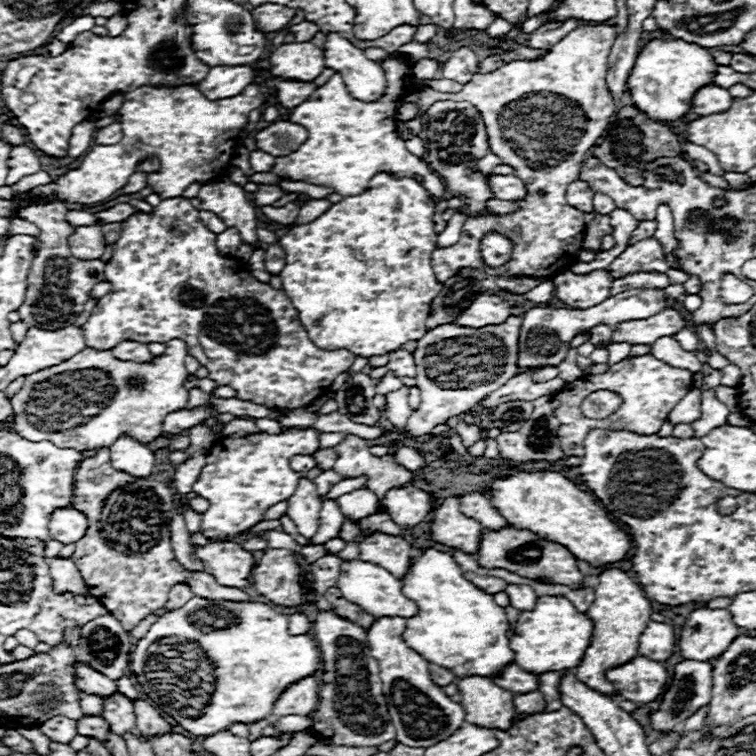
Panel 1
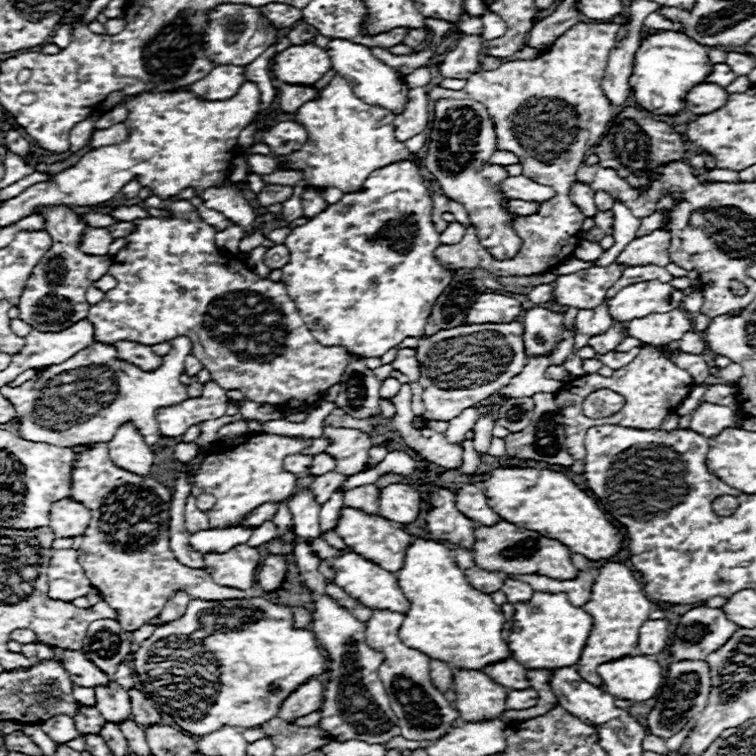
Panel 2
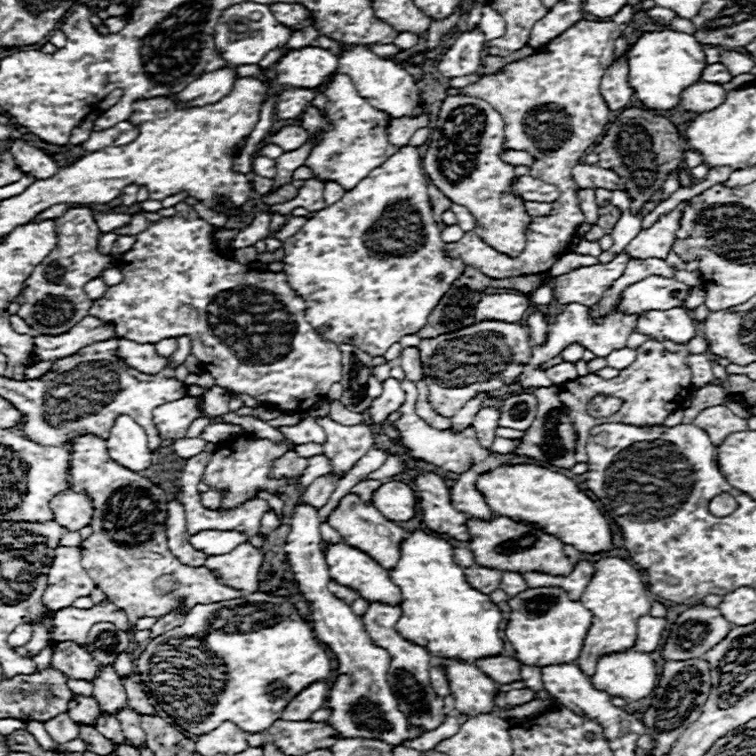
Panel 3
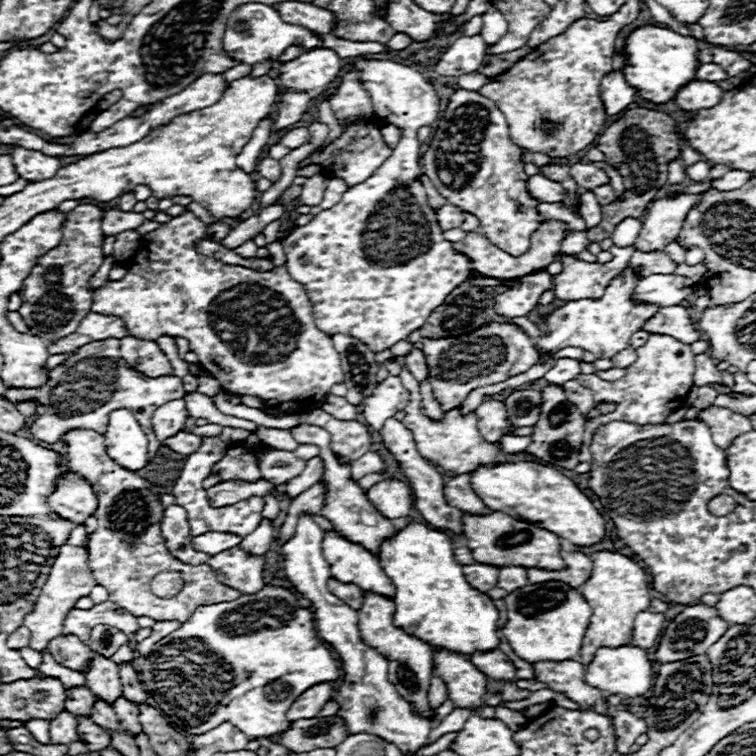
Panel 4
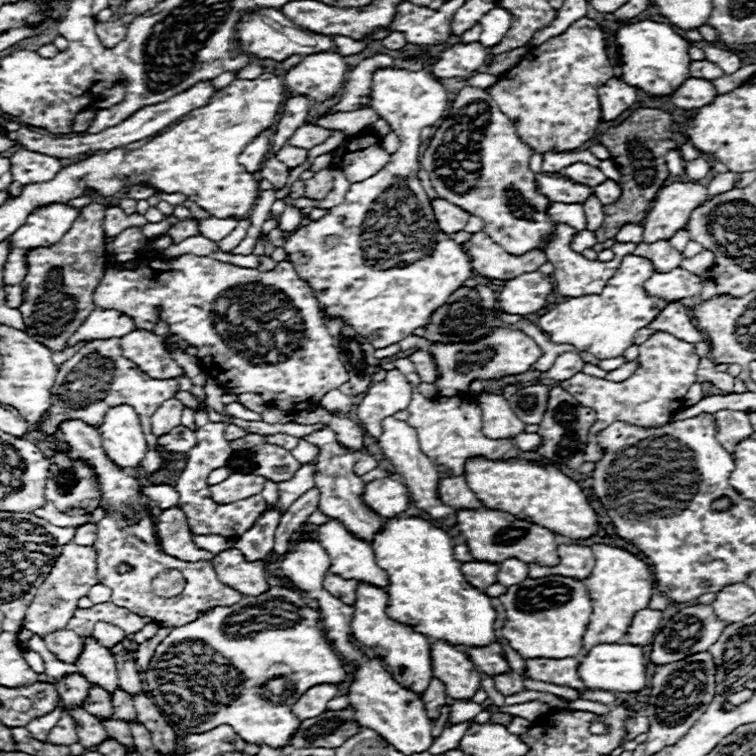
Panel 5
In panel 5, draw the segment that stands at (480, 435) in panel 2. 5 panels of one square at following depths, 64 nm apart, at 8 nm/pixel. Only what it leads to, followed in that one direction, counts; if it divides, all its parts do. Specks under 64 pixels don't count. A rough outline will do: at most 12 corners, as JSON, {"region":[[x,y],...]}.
{"region":[[482,392],[482,432],[508,438],[526,424],[498,394]]}

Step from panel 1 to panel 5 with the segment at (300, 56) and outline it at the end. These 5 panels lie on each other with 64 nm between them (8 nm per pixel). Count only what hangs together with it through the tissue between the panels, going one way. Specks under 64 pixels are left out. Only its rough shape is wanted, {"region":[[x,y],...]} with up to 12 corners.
{"region":[[318,52],[284,76],[314,102],[330,100],[348,74],[340,54]]}

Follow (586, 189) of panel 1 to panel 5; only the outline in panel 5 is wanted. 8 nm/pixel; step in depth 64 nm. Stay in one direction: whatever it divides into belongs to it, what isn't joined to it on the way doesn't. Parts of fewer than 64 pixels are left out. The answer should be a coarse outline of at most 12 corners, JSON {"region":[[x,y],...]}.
{"region":[[596,196],[584,202],[586,230],[598,230],[604,222]]}

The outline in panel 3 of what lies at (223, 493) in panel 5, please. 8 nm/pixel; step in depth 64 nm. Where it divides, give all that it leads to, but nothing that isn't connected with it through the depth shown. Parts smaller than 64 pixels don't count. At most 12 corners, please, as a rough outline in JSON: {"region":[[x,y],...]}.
{"region":[[208,490],[202,494],[206,508],[220,508],[222,490]]}

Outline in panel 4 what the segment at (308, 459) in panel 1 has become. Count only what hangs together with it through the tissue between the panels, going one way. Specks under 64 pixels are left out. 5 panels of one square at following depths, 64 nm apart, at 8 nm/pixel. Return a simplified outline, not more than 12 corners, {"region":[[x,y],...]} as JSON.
{"region":[[278,448],[256,450],[262,478],[274,486],[304,470],[304,460]]}

